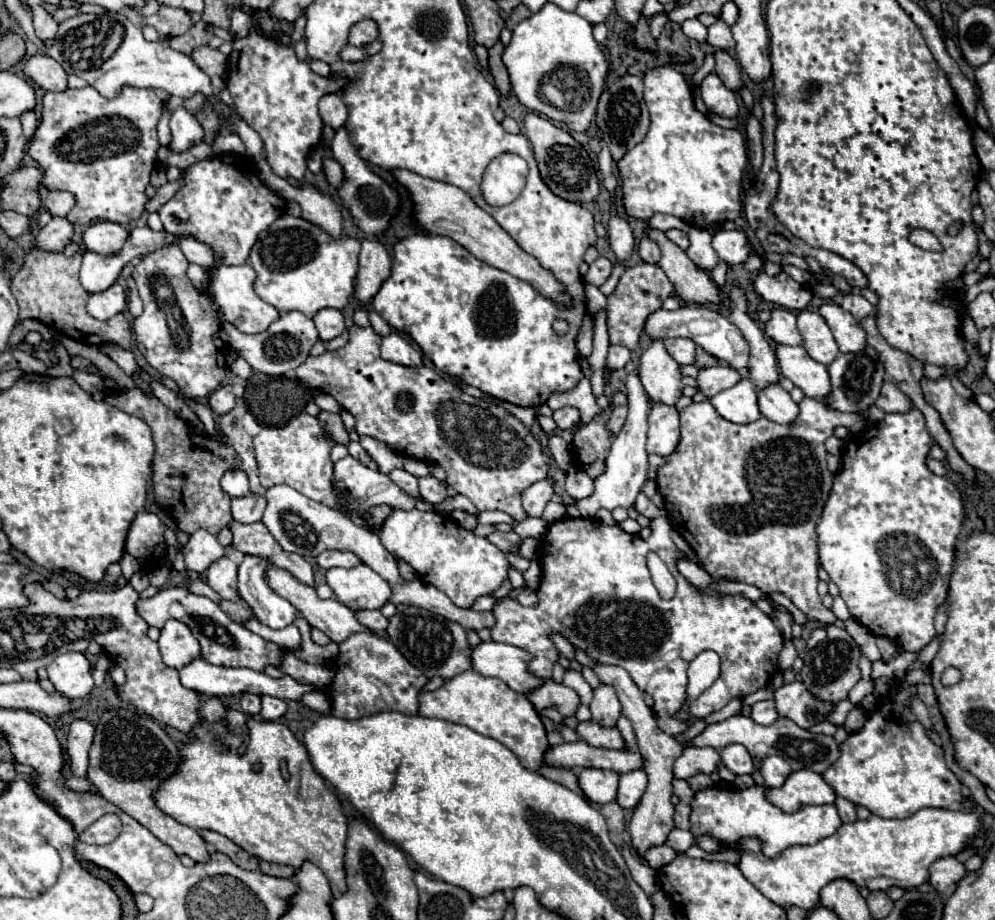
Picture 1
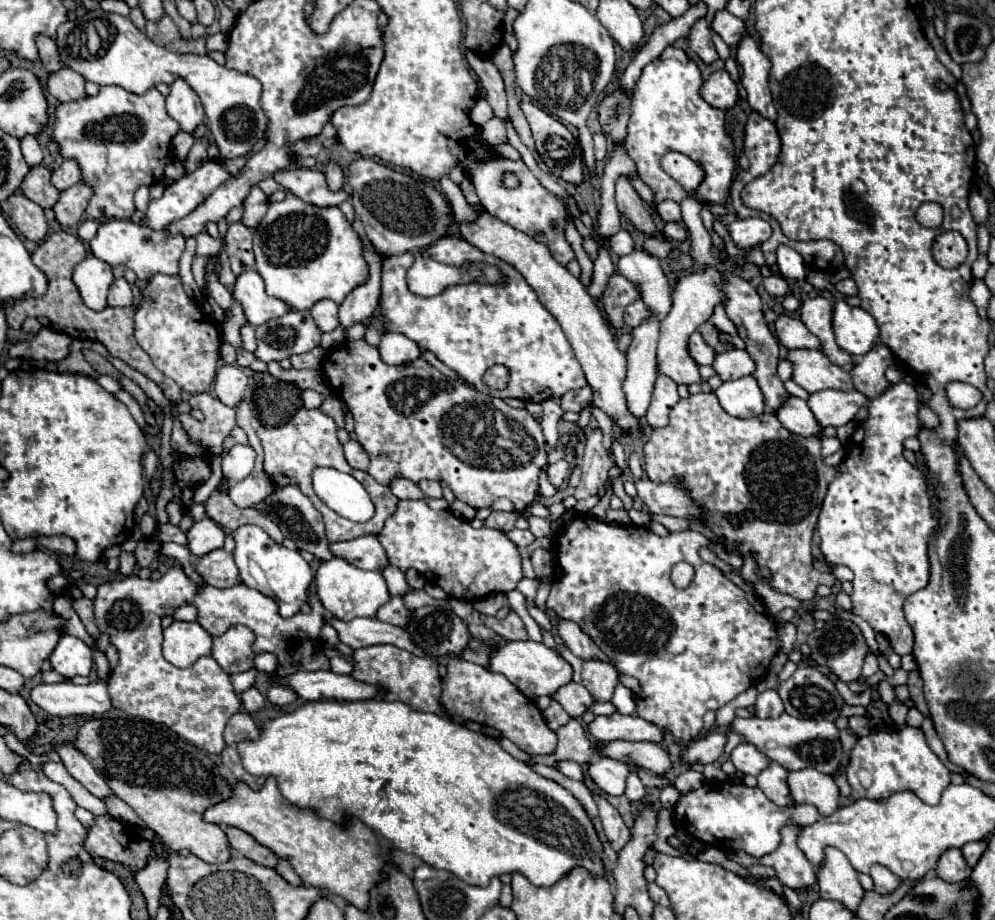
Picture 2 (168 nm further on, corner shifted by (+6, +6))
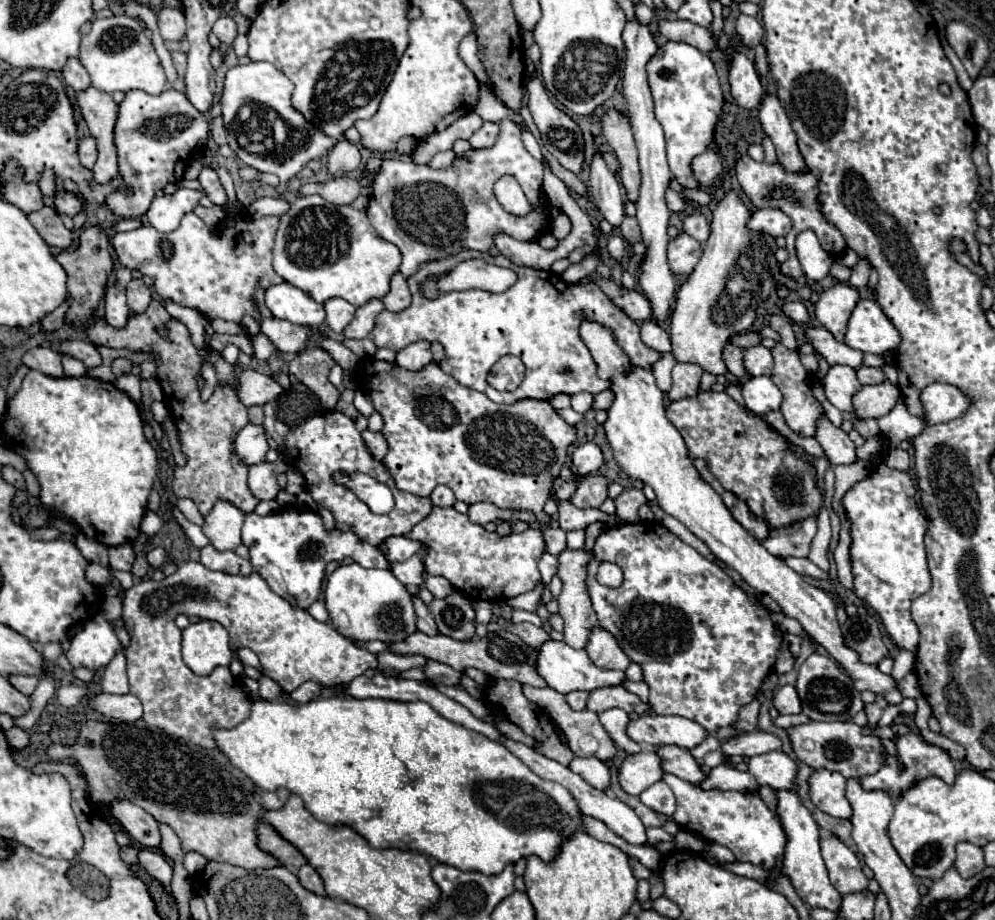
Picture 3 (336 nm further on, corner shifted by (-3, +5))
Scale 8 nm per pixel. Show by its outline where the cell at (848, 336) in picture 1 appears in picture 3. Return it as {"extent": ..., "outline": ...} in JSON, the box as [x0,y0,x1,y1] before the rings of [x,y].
{"extent":[846,300,900,354],"outline":[[[860,300],[848,320],[846,344],[866,354],[884,354],[896,350],[900,334],[874,300]]]}

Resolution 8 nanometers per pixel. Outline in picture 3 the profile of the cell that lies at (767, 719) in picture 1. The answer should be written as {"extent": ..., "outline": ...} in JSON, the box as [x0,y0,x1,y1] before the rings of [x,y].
{"extent":[774,686,800,714],"outline":[[[782,686],[774,696],[774,708],[780,714],[800,714],[800,700],[794,686]]]}

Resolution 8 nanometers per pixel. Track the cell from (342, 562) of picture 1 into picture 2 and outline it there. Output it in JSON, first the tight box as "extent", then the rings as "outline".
{"extent":[329,535,389,571],"outline":[[[363,535],[353,541],[331,543],[329,549],[335,557],[345,557],[351,565],[367,571],[383,571],[389,563],[377,535]]]}

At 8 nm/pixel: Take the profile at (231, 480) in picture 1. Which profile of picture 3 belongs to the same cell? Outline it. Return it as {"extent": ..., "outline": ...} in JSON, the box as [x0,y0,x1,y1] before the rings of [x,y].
{"extent":[234,424,270,468],"outline":[[[246,424],[246,426],[238,432],[236,442],[234,442],[234,448],[236,448],[238,460],[240,460],[240,462],[246,462],[248,468],[264,462],[264,456],[266,456],[266,452],[270,450],[264,428],[254,426],[254,424]]]}

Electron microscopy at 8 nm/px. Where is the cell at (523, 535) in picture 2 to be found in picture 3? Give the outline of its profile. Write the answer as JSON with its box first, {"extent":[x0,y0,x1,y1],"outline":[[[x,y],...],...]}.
{"extent":[544,528,566,556],"outline":[[[544,528],[544,538],[546,538],[546,552],[552,556],[558,556],[566,548],[566,532],[560,528]]]}

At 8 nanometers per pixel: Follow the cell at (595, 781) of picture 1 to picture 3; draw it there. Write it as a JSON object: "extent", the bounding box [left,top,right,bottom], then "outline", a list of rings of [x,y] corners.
{"extent":[618,752,662,796],"outline":[[[642,752],[634,756],[626,756],[622,766],[618,768],[618,782],[622,790],[630,796],[638,796],[650,784],[662,778],[660,758],[654,752]]]}

